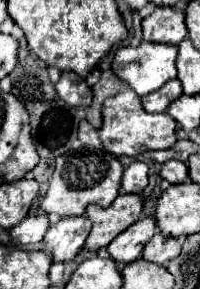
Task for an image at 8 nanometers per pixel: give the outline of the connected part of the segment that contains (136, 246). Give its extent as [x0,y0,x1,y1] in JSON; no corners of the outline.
[107,217,157,263]

